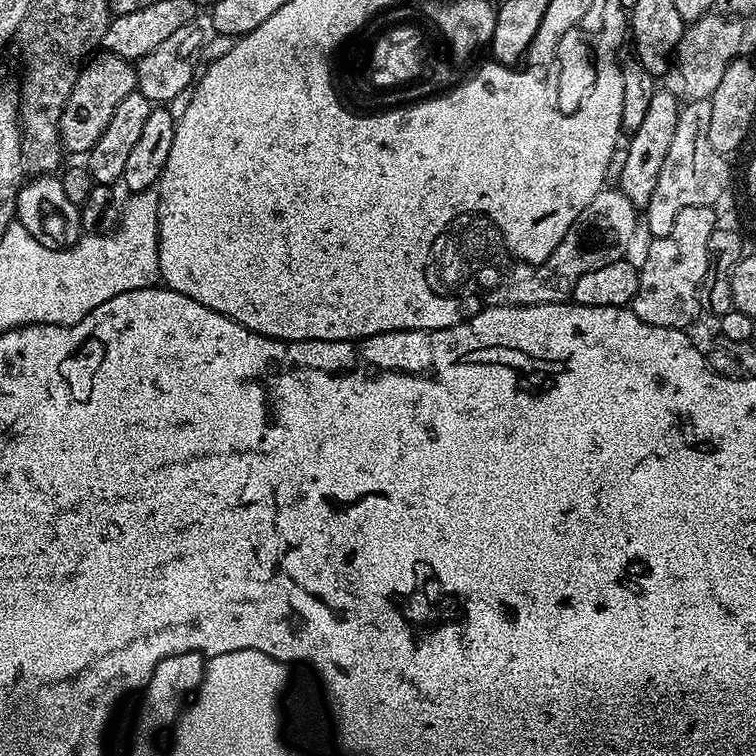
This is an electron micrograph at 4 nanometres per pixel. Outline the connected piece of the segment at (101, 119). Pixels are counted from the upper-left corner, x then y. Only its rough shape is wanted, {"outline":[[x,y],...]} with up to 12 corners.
{"outline":[[101,51],[62,112],[65,153],[86,154],[136,91],[133,61]]}

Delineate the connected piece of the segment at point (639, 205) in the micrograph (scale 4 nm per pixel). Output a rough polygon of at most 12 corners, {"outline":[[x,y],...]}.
{"outline":[[658,90],[627,137],[618,187],[647,208],[681,107]]}

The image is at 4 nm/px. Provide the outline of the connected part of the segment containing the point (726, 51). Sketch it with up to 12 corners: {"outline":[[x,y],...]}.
{"outline":[[723,14],[689,23],[674,53],[688,100],[718,90],[745,25]]}

